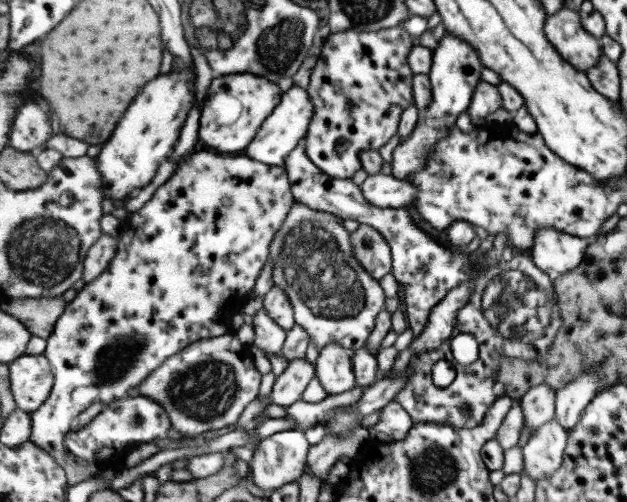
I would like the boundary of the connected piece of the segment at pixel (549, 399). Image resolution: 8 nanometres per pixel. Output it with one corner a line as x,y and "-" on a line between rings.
549,384
535,386
518,401
524,410
525,427
529,428
531,436
545,424
556,419
556,397
557,392

